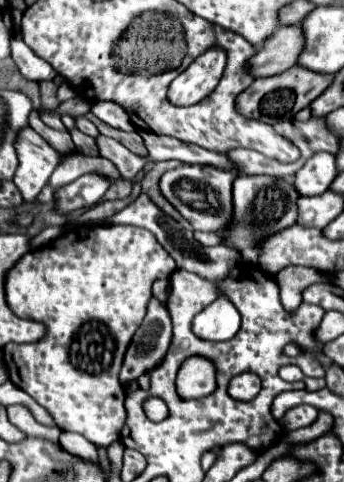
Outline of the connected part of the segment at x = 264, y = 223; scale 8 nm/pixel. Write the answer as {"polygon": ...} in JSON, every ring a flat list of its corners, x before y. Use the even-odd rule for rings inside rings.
{"polygon":[[237,175,233,183,235,211,233,211,233,223,227,231,227,239,239,249,241,257,247,263,257,263,257,257,259,257,257,245,265,237,297,223,297,199,299,197,301,195,297,195,297,189,293,187,293,183,285,179,265,177,265,175]]}

